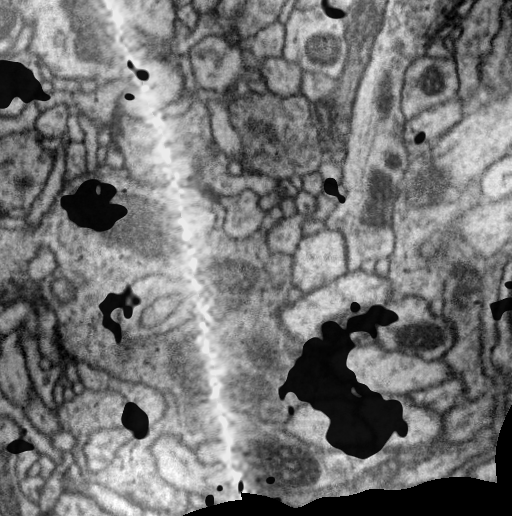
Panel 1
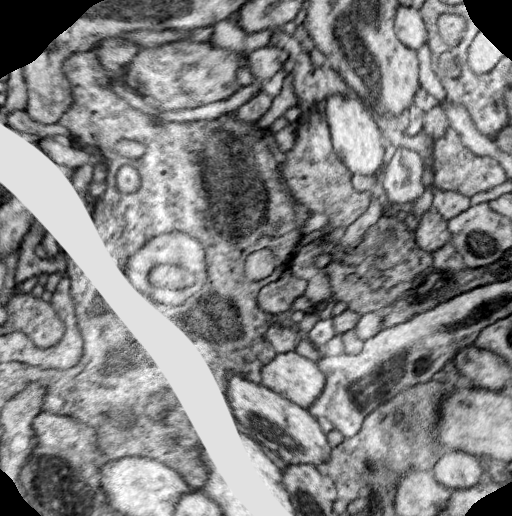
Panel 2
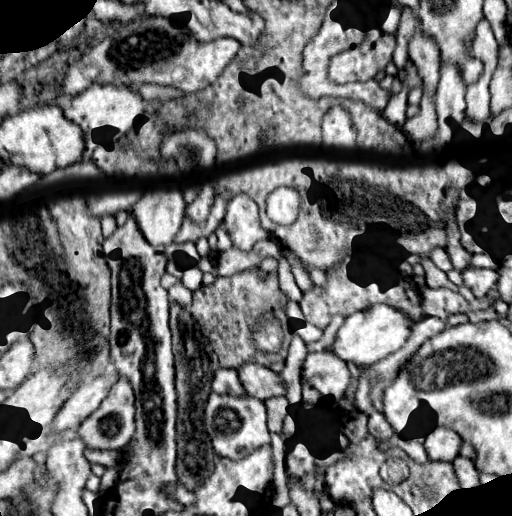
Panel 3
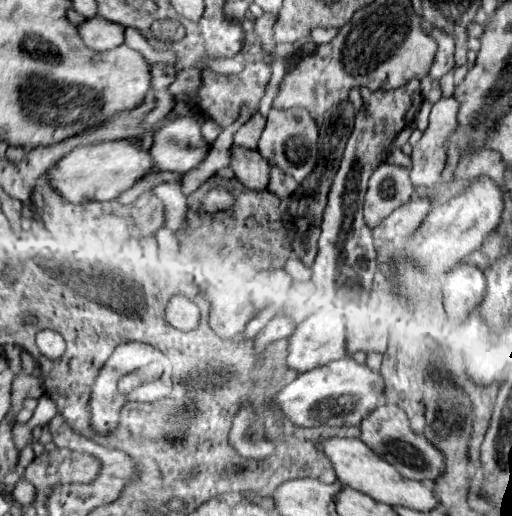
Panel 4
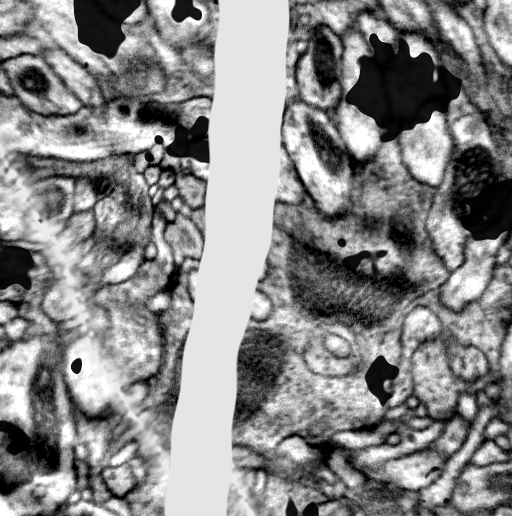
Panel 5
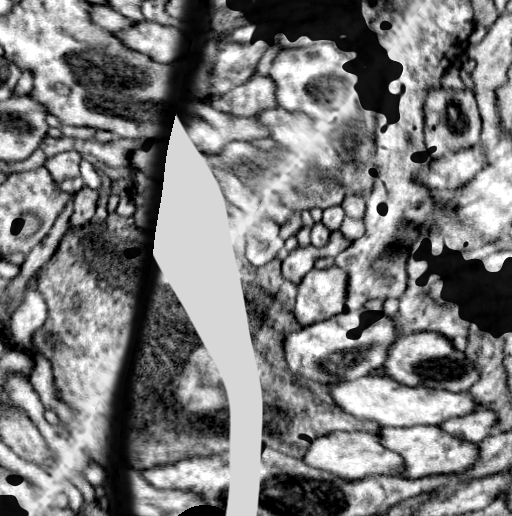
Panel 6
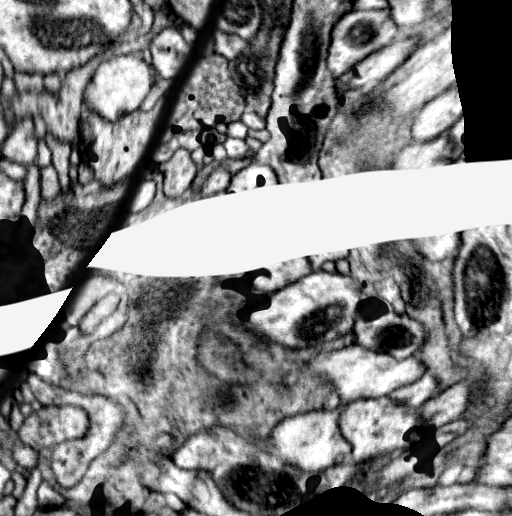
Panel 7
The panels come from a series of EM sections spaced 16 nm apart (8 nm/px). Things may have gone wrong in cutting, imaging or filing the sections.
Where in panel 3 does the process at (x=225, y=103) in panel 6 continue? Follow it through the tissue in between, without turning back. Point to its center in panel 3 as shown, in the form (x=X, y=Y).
(x=275, y=408)

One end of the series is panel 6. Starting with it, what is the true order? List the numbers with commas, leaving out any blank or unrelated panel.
6, 5, 1, 2, 7, 4, 3

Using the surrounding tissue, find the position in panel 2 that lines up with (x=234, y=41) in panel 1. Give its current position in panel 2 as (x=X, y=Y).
(x=428, y=178)

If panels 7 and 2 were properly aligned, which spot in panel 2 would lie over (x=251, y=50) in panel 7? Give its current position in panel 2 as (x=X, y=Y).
(x=457, y=272)

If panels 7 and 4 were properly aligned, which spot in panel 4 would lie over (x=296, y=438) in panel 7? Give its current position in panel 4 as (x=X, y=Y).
(x=292, y=498)

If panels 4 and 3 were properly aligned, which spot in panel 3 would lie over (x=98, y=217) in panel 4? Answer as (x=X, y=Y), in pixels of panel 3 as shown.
(x=353, y=295)

